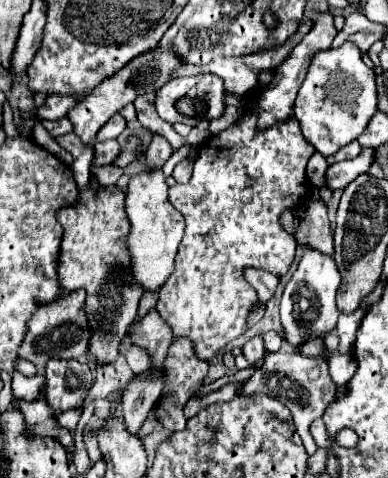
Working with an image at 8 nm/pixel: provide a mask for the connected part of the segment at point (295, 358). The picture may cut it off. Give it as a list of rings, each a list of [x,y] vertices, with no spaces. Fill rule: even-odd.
[[[328,349],[320,355],[320,357],[304,357],[296,351],[278,351],[278,353],[270,353],[262,367],[244,383],[242,387],[242,395],[250,395],[250,393],[266,393],[272,397],[278,397],[278,401],[282,405],[286,405],[292,411],[294,417],[294,425],[298,435],[302,437],[304,445],[316,445],[312,435],[310,435],[310,423],[318,417],[322,417],[324,409],[336,399],[336,385],[332,383],[330,375],[328,375]]]

